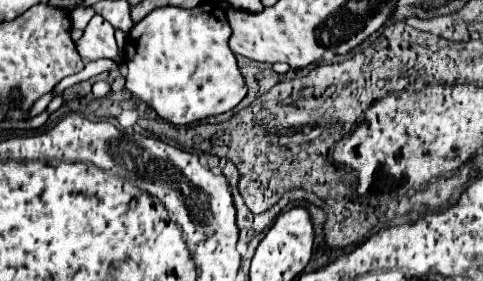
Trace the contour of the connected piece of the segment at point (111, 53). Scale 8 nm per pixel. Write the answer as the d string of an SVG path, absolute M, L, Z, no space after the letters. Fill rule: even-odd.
M94 16L84 36L76 42L76 50L80 50L80 56L84 60L98 60L98 58L118 58L118 48L114 40L114 28L110 22L106 22L102 16Z

